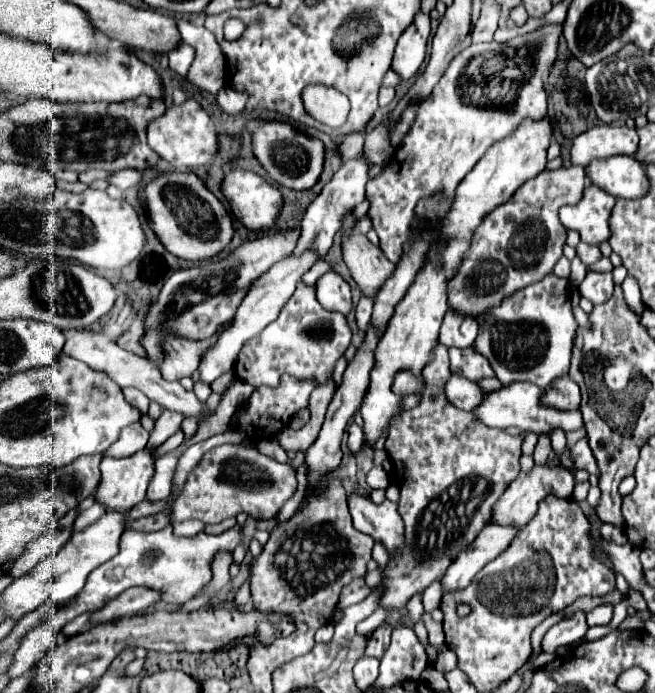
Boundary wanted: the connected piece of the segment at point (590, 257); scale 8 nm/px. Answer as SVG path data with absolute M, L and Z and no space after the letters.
M582 242L578 244L576 254L578 254L578 258L580 258L586 266L590 266L590 264L594 264L596 260L602 258L602 252L600 252L598 246L586 246L586 244L582 244Z

